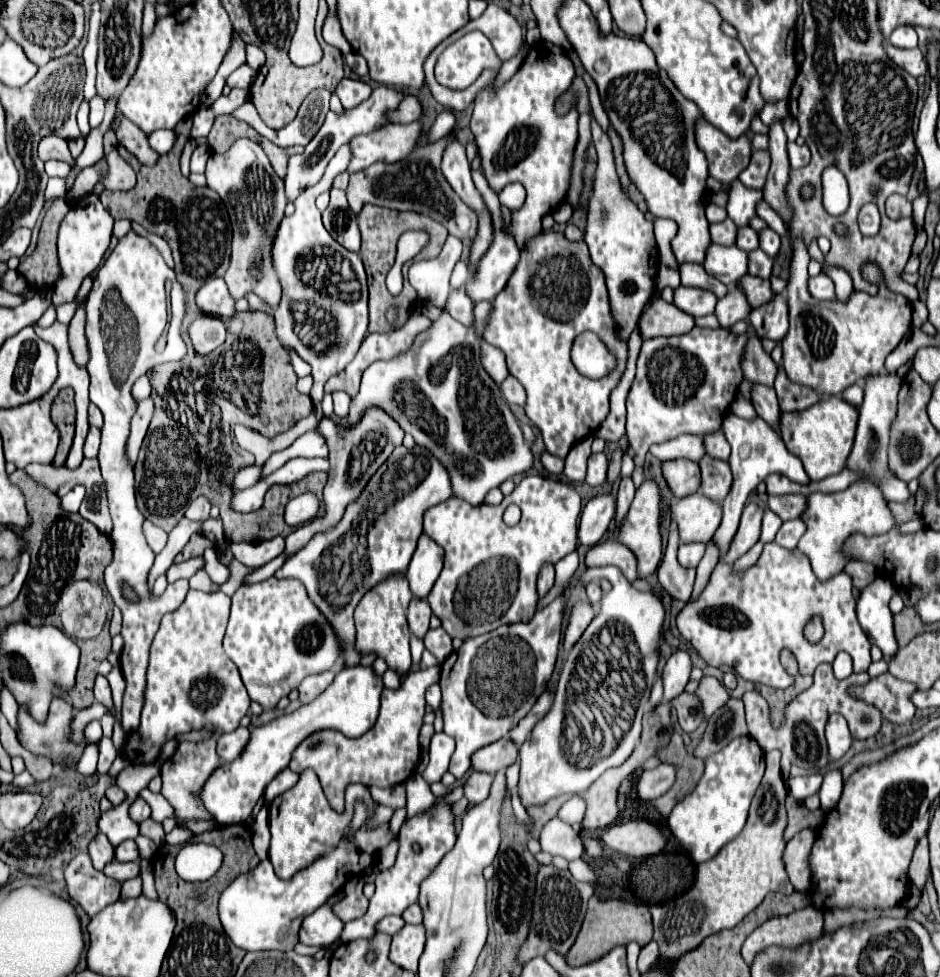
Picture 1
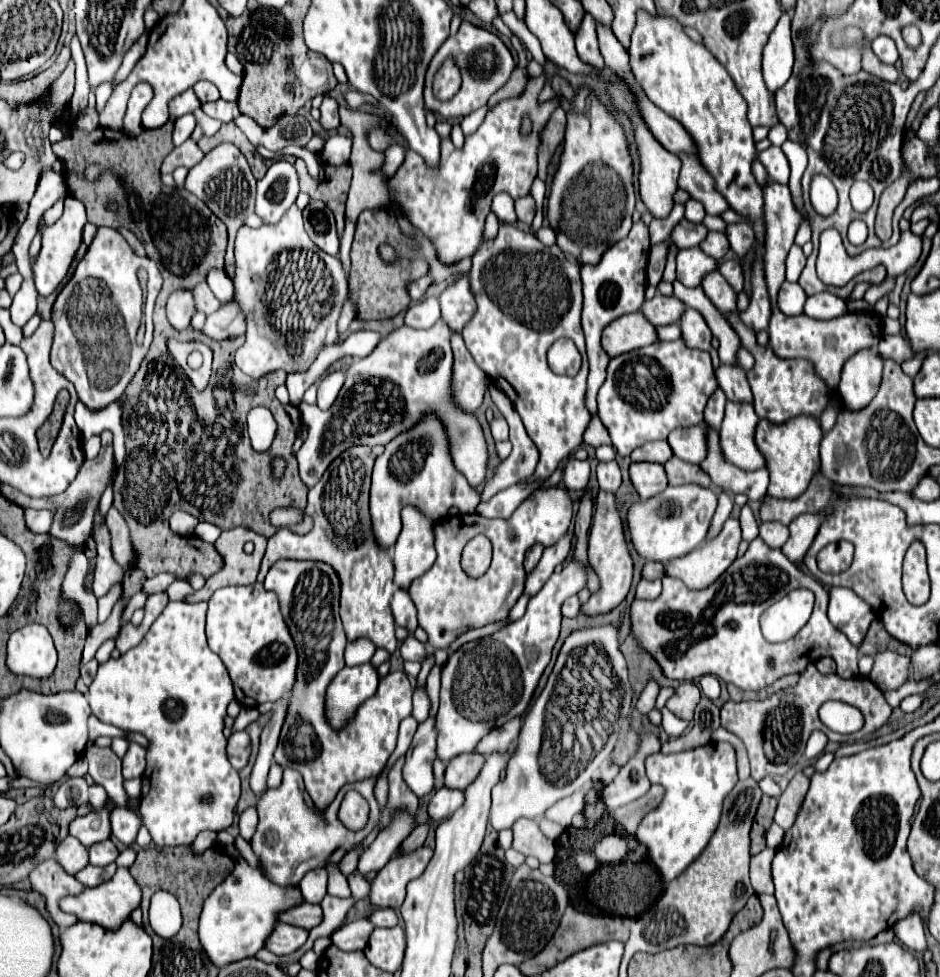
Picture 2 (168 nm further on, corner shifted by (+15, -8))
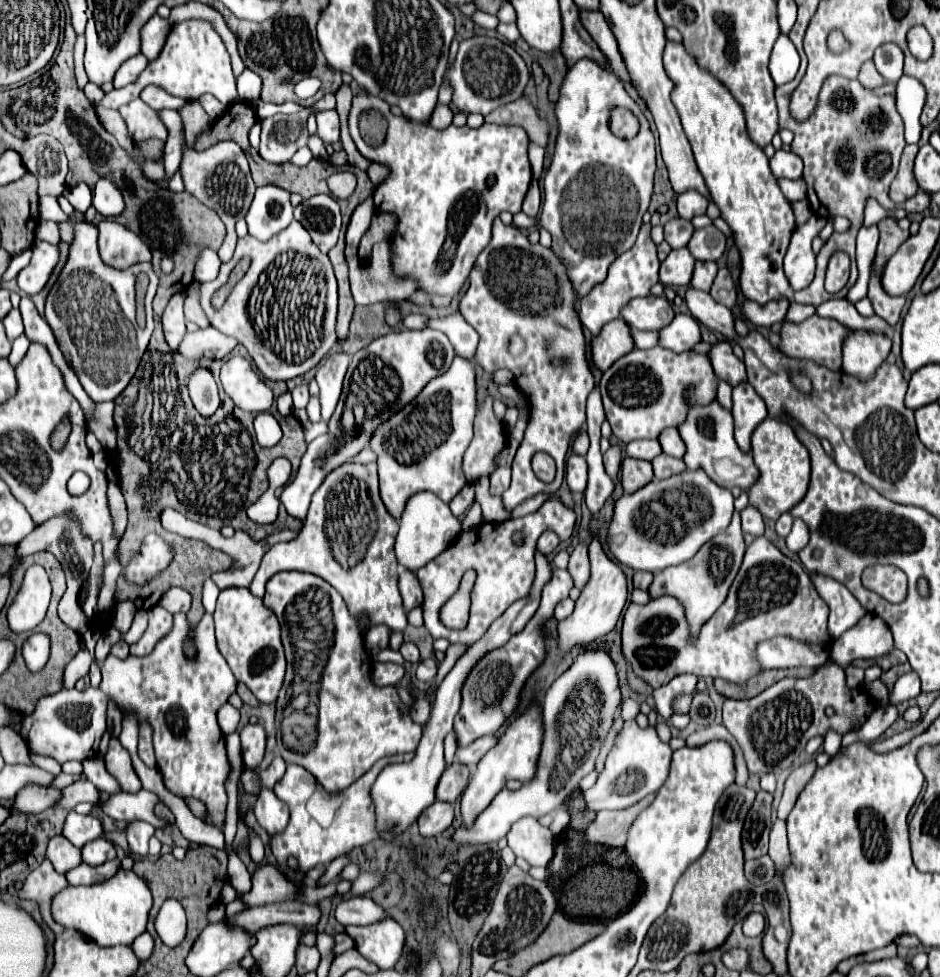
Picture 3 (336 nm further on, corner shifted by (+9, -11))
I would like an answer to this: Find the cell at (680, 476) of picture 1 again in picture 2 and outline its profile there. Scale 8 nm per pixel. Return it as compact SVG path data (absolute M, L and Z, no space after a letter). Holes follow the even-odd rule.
M631 463L629 477L639 493L639 499L649 499L661 493L667 487L667 475L663 471L663 465L657 463Z

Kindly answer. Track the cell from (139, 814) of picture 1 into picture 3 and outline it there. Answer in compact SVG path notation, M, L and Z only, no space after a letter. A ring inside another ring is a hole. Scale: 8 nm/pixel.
M133 820L125 826L125 834L127 834L127 842L131 852L139 854L139 856L147 856L147 844L149 838L155 834L155 828L143 820Z

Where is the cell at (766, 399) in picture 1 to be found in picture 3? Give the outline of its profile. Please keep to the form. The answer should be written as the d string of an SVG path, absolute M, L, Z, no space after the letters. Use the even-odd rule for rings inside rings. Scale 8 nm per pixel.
M719 340L711 352L711 364L713 364L713 370L717 374L719 380L731 384L733 388L747 382L747 372L745 372L745 364L735 358L733 350L731 350L731 344L727 340Z

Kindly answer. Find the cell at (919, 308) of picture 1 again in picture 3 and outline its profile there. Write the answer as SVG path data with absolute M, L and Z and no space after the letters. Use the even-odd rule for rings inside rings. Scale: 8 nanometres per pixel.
M871 272L871 280L869 280L869 294L867 298L871 300L875 314L881 316L883 320L887 320L891 326L897 324L903 304L905 304L905 296L889 296L883 288L881 282L875 278L875 274Z

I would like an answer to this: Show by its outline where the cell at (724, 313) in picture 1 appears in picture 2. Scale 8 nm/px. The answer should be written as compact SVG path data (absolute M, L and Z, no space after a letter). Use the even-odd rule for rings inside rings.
M685 309L685 313L681 315L681 321L679 321L679 329L681 329L681 339L685 341L685 345L689 345L691 349L709 351L713 368L717 369L720 365L718 352L709 345L713 335L711 335L705 319L701 317L701 313L697 313L695 309Z

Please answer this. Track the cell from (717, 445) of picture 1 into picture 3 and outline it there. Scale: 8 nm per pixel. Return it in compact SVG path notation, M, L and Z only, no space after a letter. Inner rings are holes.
M667 428L667 432L663 432L663 436L659 436L659 442L663 444L665 454L675 456L675 458L685 456L685 442L683 442L677 428Z

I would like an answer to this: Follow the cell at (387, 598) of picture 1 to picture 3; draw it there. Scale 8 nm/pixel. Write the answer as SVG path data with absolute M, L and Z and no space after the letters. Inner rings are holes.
M347 462L335 468L313 494L305 526L299 536L295 540L275 544L263 556L249 590L255 592L255 596L263 596L267 580L283 570L311 572L327 580L343 596L351 616L359 616L367 624L365 630L385 624L391 632L403 632L407 628L407 616L399 596L399 566L393 552L398 530L399 522L385 512L379 498L377 464ZM341 562L355 564L345 568Z

